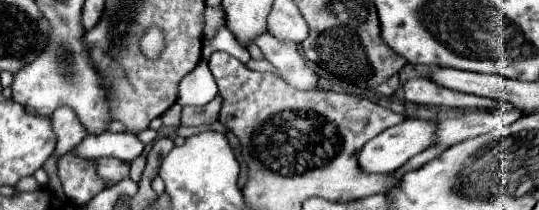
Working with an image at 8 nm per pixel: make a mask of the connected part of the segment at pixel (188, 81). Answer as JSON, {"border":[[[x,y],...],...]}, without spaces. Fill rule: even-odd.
{"border":[[[202,60],[180,82],[178,104],[182,104],[182,106],[186,106],[186,104],[204,104],[204,102],[210,102],[216,94],[218,94],[216,80],[214,80],[206,60]]]}

